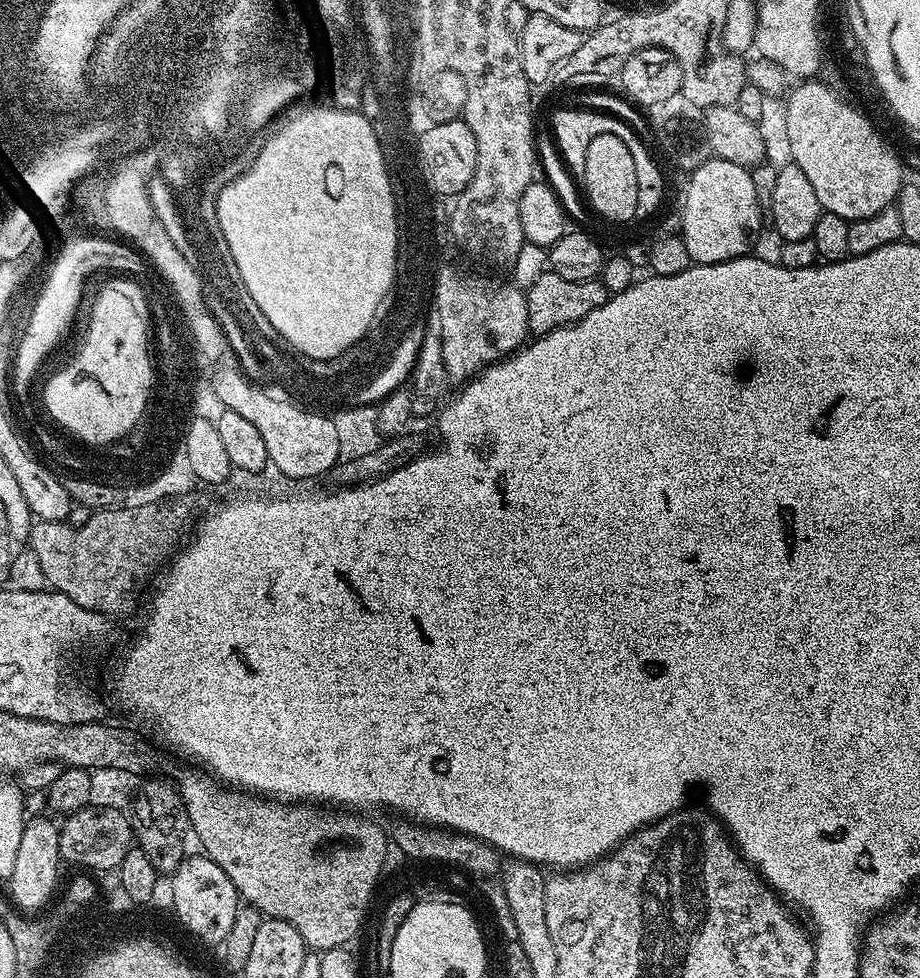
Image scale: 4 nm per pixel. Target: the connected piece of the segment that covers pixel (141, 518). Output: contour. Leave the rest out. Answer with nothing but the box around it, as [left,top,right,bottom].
[26,480,192,618]

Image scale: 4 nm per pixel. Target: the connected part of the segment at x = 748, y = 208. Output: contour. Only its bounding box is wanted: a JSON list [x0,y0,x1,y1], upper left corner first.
[682,158,760,264]

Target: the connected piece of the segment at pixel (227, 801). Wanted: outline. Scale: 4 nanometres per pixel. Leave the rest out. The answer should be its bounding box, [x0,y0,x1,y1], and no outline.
[174,767,386,950]

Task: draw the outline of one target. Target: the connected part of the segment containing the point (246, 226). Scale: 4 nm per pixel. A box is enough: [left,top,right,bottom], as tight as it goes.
[216,106,393,356]

